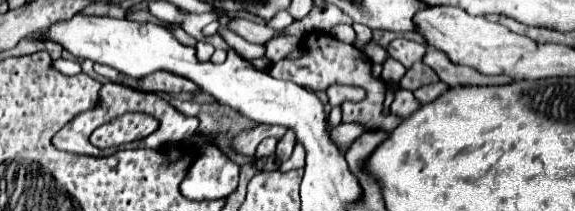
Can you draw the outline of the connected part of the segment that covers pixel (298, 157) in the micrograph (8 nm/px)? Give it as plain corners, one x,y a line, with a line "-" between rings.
296,143
296,147
294,147
294,153
292,153
292,157
290,157
288,161
284,161
280,169
282,169
282,171
290,171
290,169
300,169
300,167
304,167
304,157
306,157
306,151
304,151
302,143

